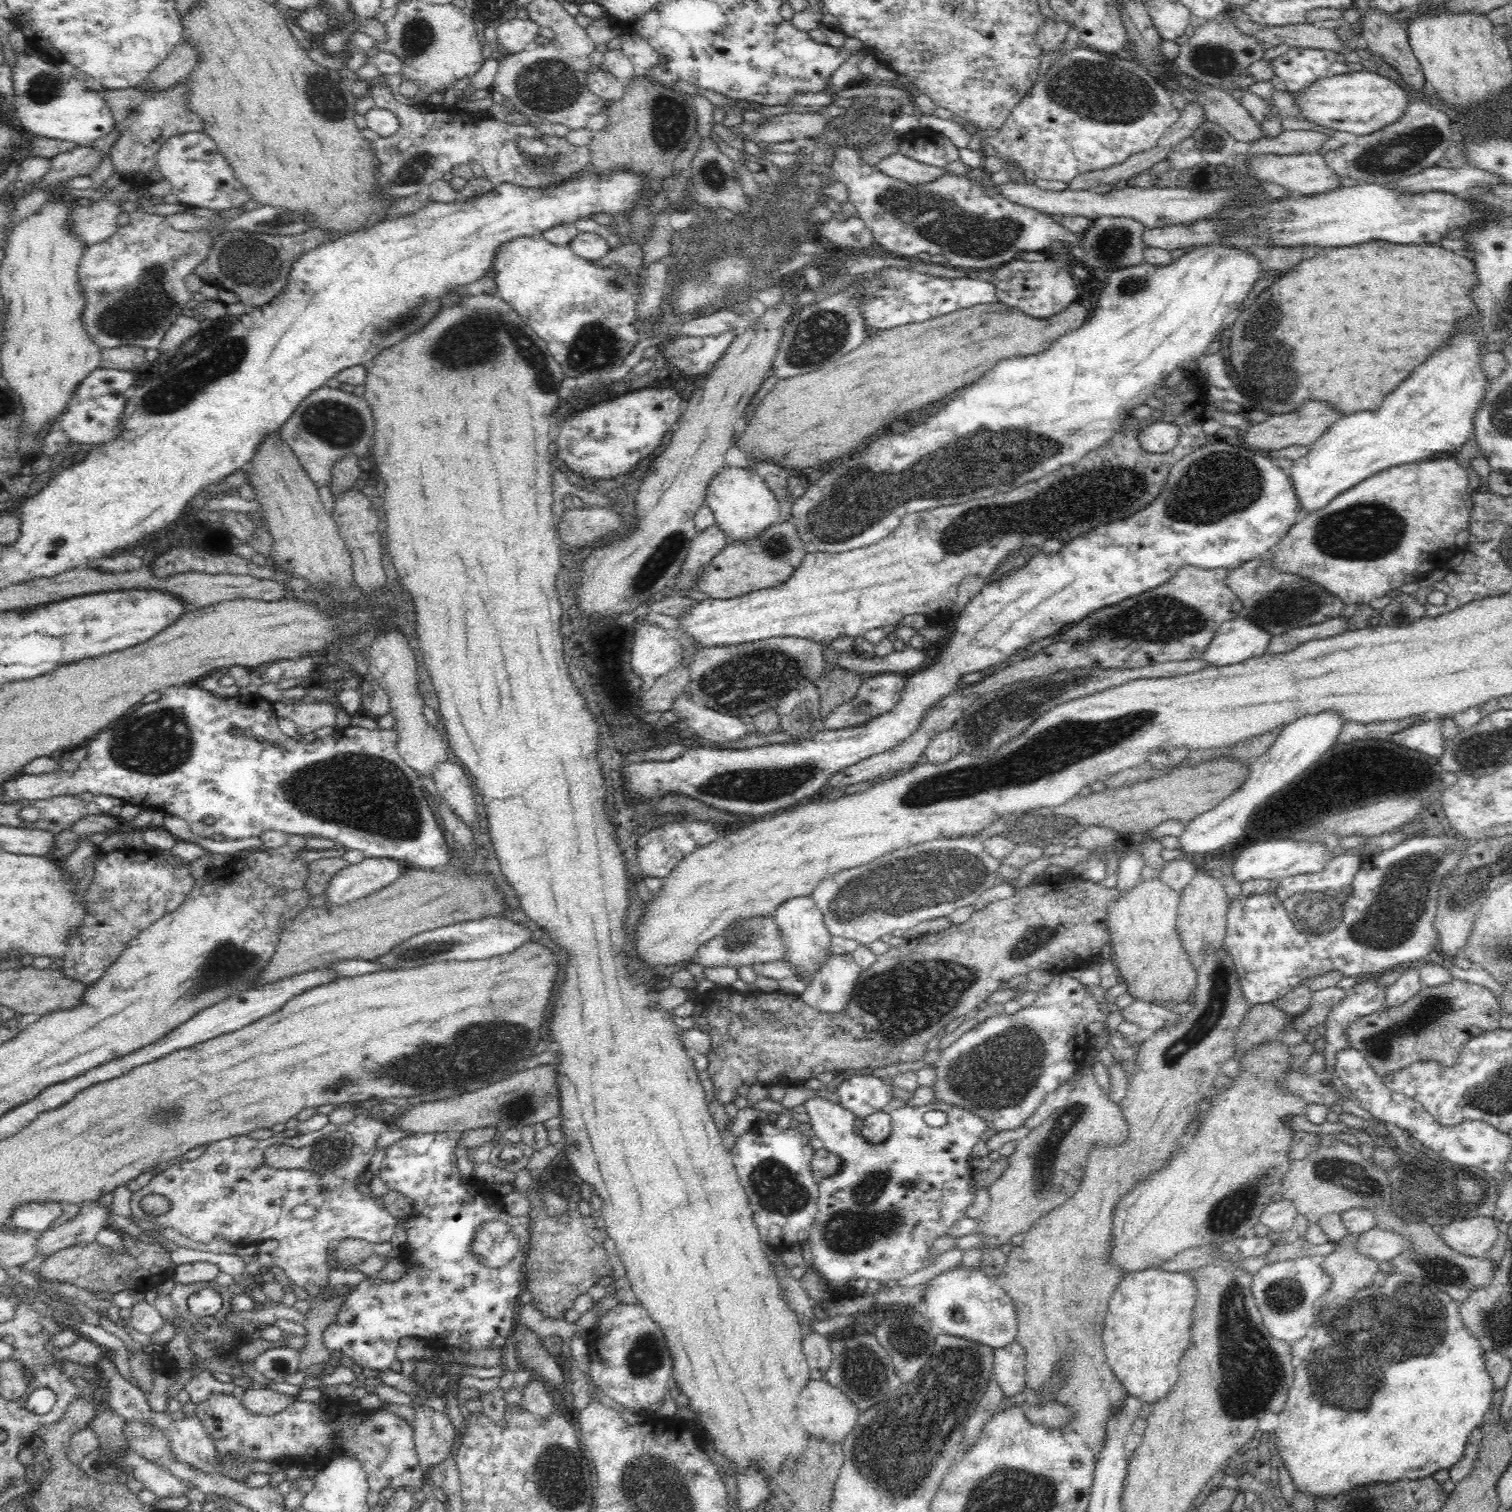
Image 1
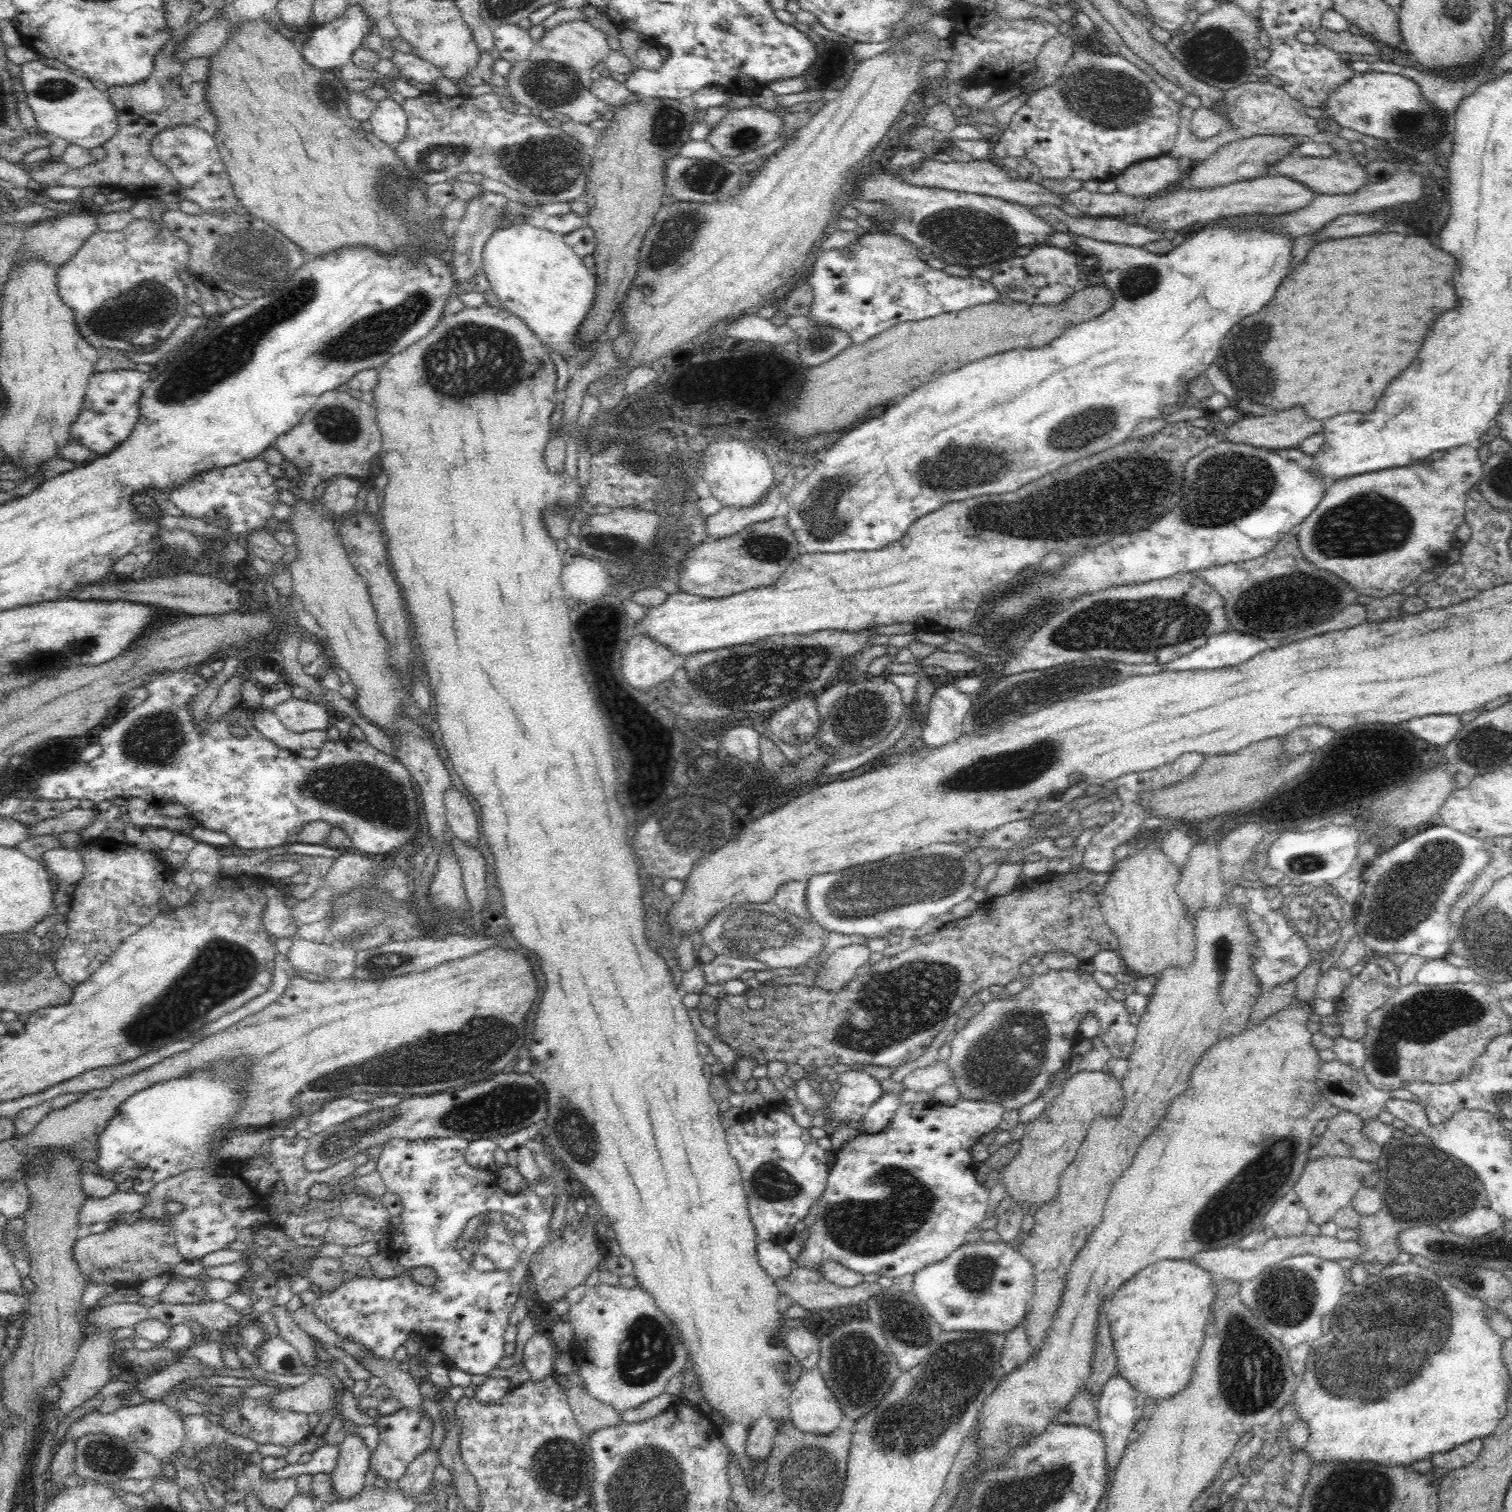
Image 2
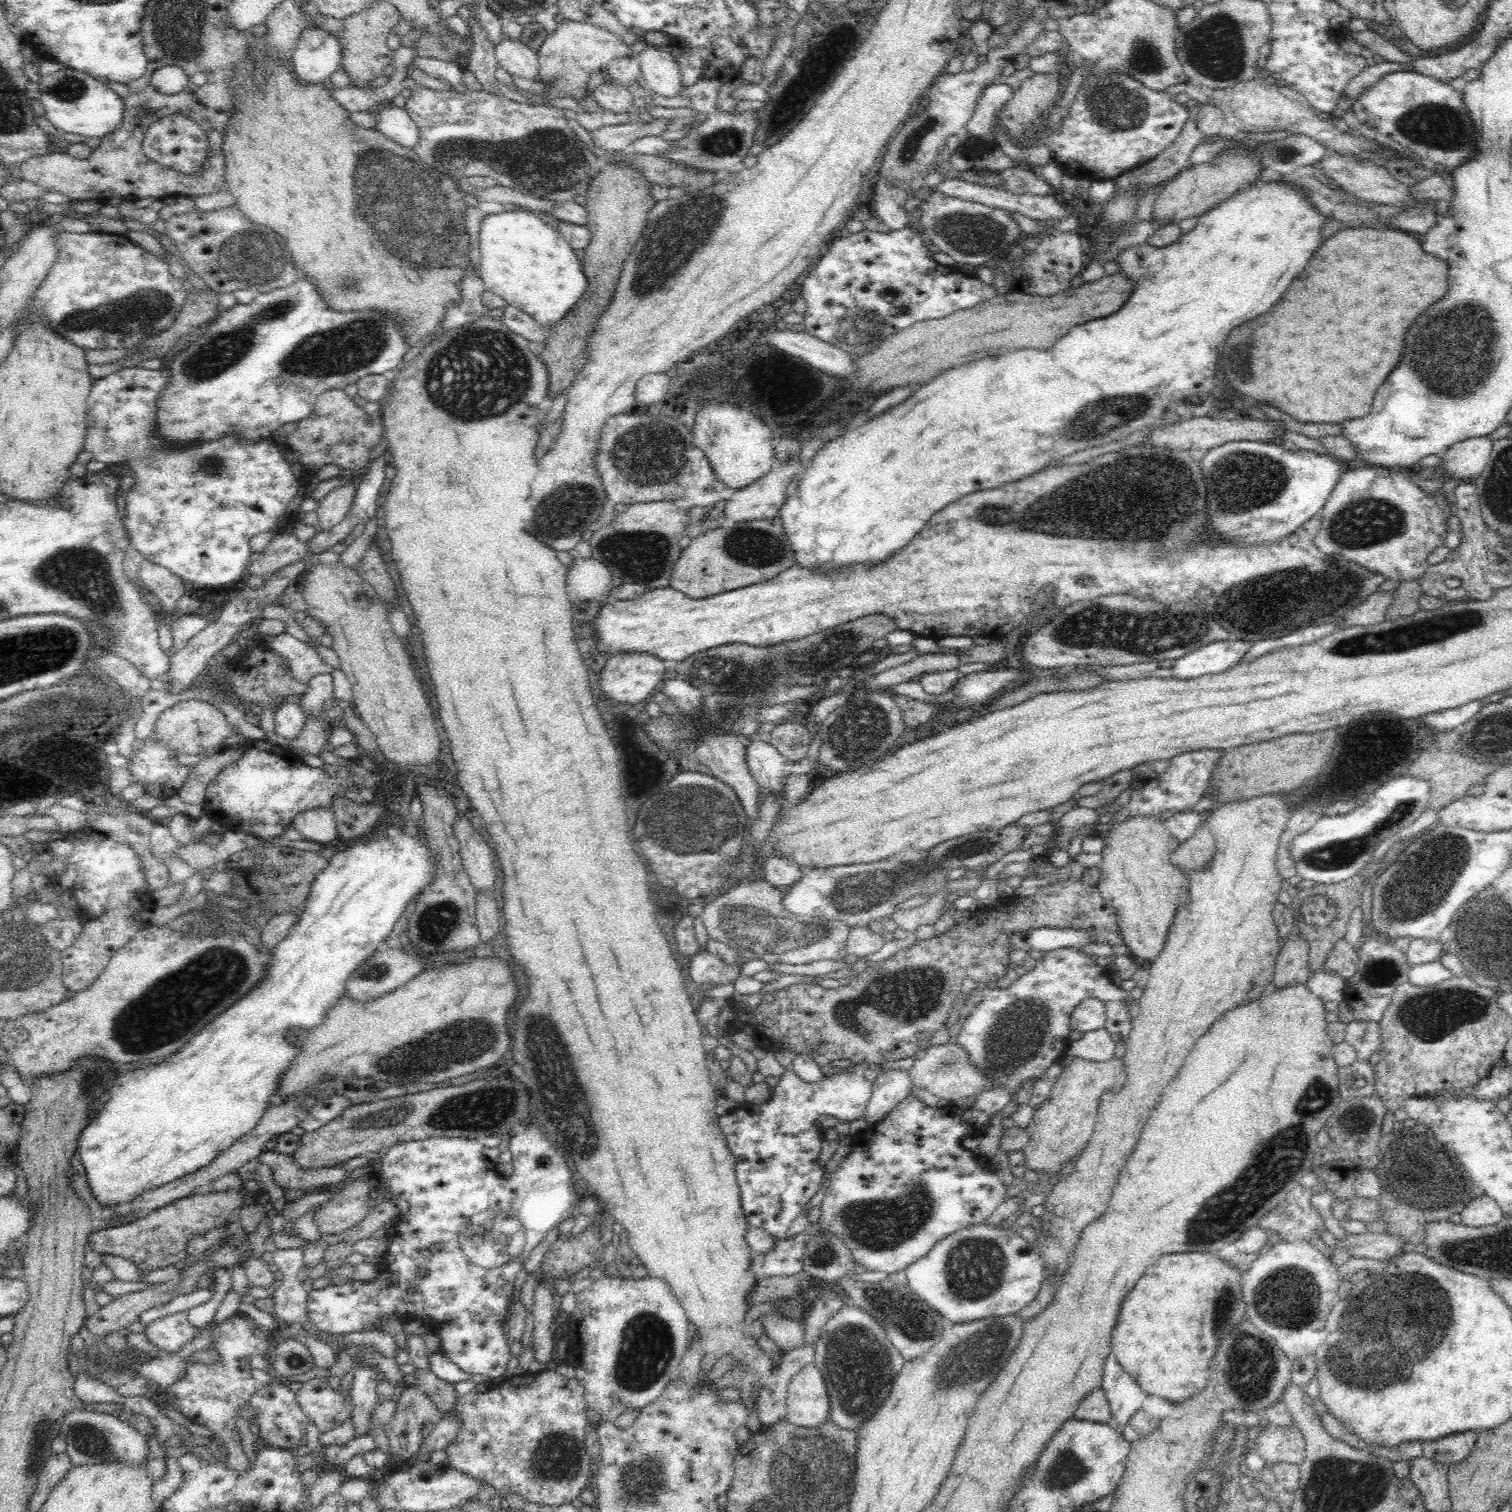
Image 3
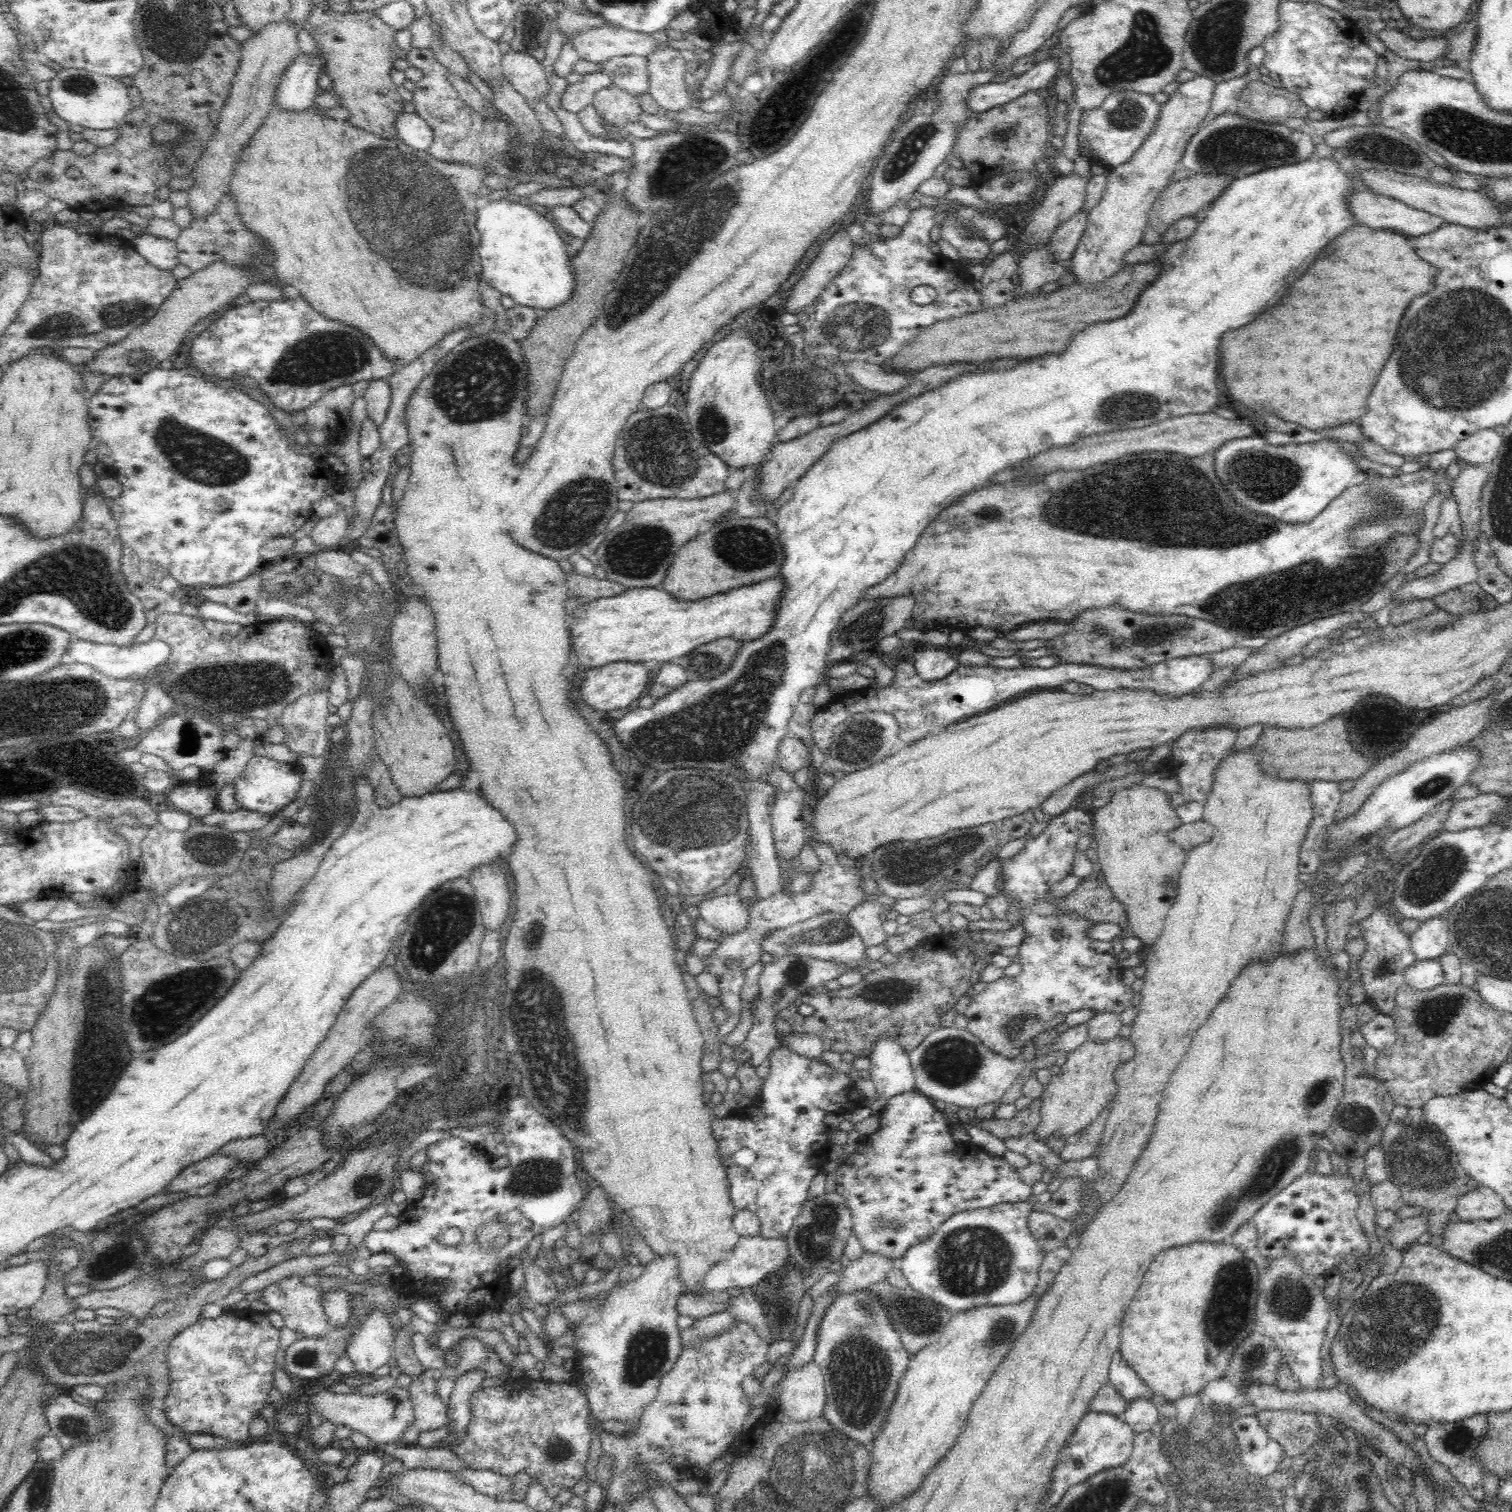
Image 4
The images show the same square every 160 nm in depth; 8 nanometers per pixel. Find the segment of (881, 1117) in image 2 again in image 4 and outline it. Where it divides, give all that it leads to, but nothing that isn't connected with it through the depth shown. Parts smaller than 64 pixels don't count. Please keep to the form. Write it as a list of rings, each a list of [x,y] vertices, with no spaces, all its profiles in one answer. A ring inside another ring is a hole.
[[[888,1033],[879,1037],[868,1058],[870,1078],[878,1095],[876,1102],[868,1103],[873,1114],[879,1114],[892,1096],[918,1092],[908,1051],[904,1051],[898,1037],[892,1039]]]

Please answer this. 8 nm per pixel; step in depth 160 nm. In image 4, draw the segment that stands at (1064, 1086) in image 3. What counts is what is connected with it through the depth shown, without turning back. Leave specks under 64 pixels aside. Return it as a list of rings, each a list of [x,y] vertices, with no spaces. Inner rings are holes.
[[[1119,1034],[1108,1041],[1088,1040],[1073,1052],[1060,1069],[1055,1069],[1052,1082],[1042,1096],[1041,1121],[1035,1128],[1035,1138],[1046,1140],[1046,1136],[1073,1136],[1094,1122],[1102,1108],[1112,1100],[1118,1085],[1115,1073],[1121,1063],[1130,1061],[1136,1055],[1136,1047],[1130,1038]]]

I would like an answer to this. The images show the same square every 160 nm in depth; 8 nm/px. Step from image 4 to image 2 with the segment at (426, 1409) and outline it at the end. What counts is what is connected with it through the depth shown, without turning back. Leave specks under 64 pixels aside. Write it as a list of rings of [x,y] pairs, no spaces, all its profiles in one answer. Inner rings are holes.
[[[404,1407],[391,1414],[382,1415],[378,1418],[379,1444],[371,1451],[369,1468],[375,1475],[382,1476],[386,1480],[397,1481],[404,1476],[408,1465],[414,1456],[430,1446],[430,1435],[433,1430],[433,1422],[426,1412],[405,1409]]]

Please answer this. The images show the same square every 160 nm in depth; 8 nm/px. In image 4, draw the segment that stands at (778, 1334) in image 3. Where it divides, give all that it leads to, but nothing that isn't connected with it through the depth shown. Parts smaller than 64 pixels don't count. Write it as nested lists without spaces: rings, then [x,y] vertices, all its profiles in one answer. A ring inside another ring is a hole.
[[[748,1287],[740,1288],[740,1294],[732,1294],[728,1300],[724,1312],[732,1315],[736,1321],[748,1323],[760,1335],[760,1338],[772,1341],[770,1329],[766,1327],[762,1303],[756,1299]]]

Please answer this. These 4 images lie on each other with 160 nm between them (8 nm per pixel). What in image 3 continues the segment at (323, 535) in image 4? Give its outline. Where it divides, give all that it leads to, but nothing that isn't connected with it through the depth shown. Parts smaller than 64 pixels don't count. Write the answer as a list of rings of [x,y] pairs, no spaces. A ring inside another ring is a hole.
[[[346,483],[340,486],[319,500],[316,510],[319,518],[317,528],[320,531],[330,530],[339,522],[344,520],[348,514],[354,494],[356,492],[356,484]]]

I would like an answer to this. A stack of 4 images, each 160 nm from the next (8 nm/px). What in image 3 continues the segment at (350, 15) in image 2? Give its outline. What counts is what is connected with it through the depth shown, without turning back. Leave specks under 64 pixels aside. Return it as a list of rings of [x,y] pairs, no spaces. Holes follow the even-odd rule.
[[[312,25],[302,31],[291,59],[293,74],[303,84],[328,84],[340,62],[338,37]]]

